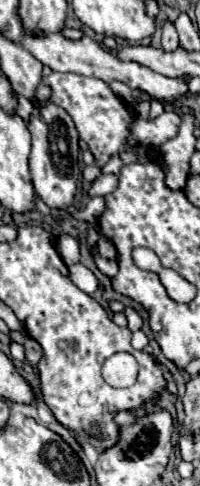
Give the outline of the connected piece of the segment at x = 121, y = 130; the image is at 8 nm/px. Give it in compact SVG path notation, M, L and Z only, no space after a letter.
M52 73L50 77L44 77L42 83L52 87L50 101L60 105L72 117L80 139L88 143L92 155L98 159L96 165L104 165L106 161L102 159L108 159L110 155L122 149L128 149L126 137L134 121L134 115L124 105L124 101L112 93L108 83L94 79L94 77L82 77L76 73Z

